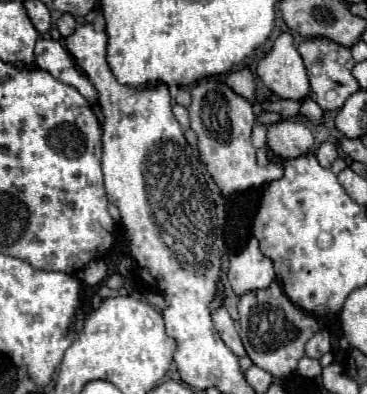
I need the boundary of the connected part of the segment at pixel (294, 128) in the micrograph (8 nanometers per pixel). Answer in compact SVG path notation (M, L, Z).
M279 121L269 127L267 133L267 143L275 155L281 159L291 159L291 157L301 157L307 155L309 147L313 145L313 135L311 131L297 121Z

